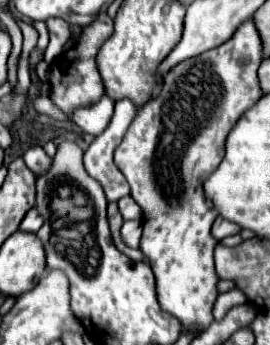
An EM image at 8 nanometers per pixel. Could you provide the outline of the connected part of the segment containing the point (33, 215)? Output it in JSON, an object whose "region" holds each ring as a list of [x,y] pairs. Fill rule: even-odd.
{"region":[[[32,207],[32,209],[26,213],[26,217],[22,219],[22,223],[20,223],[20,229],[22,229],[22,231],[36,233],[40,227],[42,227],[42,217],[40,217],[38,209],[36,209],[36,207]]]}

